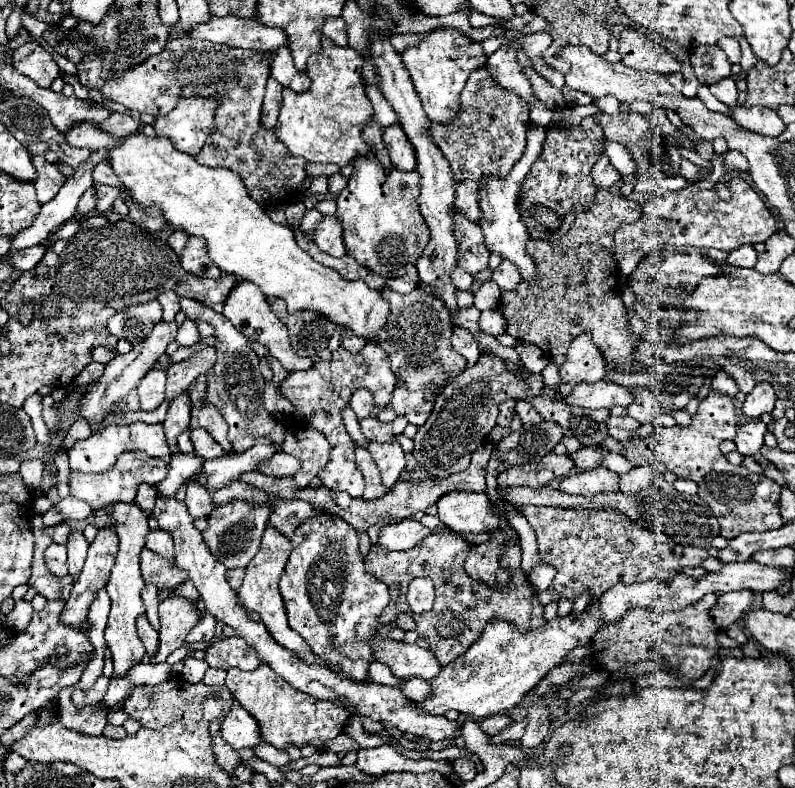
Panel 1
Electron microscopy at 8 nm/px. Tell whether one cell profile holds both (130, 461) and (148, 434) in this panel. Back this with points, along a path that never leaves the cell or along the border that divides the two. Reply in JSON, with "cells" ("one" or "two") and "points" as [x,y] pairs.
{"cells":"two","points":[[93,473],[108,471],[109,468],[113,467],[116,459],[123,452],[129,450],[143,451],[148,455],[162,458],[165,462],[168,462]]}

